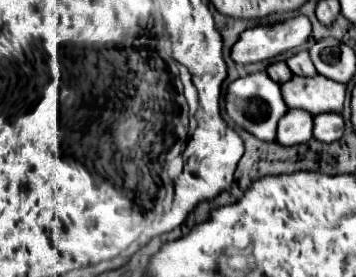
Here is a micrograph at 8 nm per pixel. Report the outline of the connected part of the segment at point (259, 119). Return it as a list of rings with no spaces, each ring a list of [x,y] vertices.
[[[257,72],[257,74],[241,76],[241,78],[237,78],[235,82],[231,82],[231,84],[227,86],[225,110],[227,110],[229,118],[231,118],[239,128],[247,130],[249,134],[253,134],[255,138],[259,138],[259,140],[263,140],[263,142],[271,142],[271,140],[275,140],[277,122],[279,122],[279,118],[287,112],[287,106],[283,104],[279,84],[275,84],[265,72]]]

